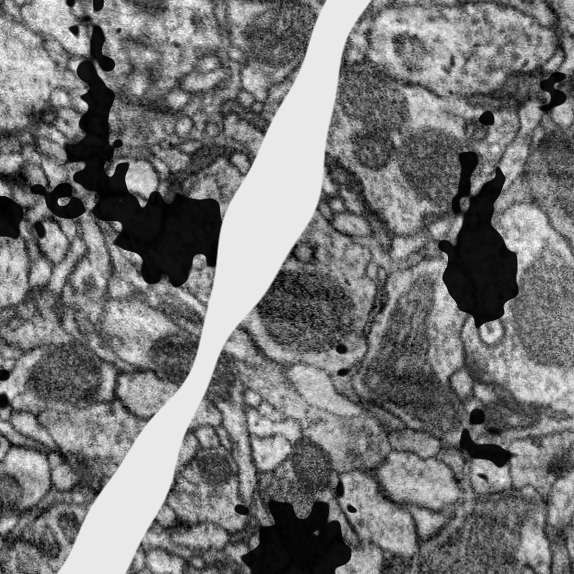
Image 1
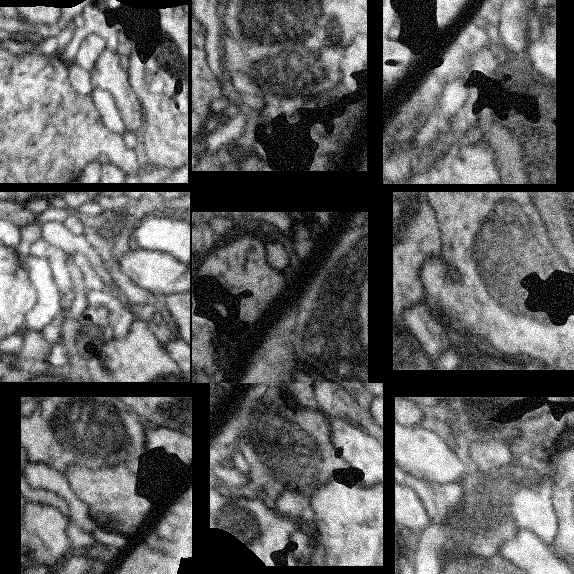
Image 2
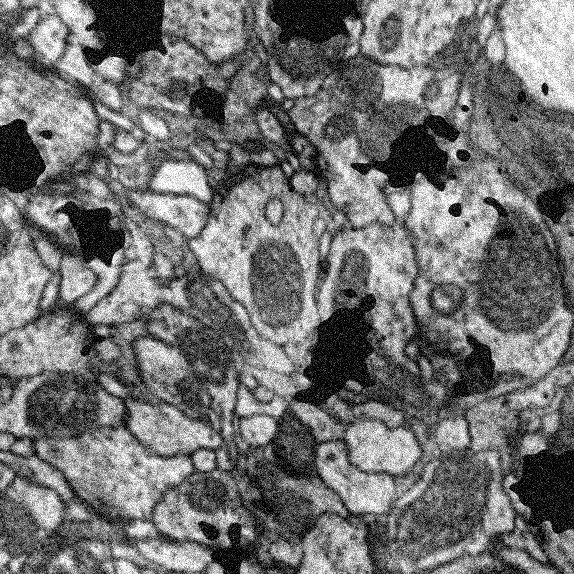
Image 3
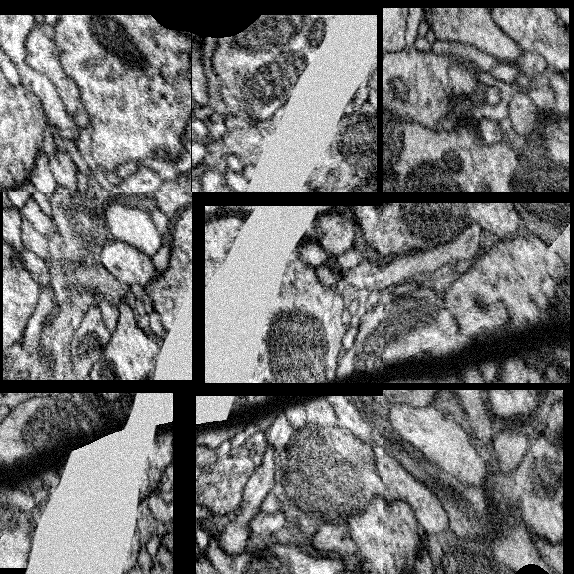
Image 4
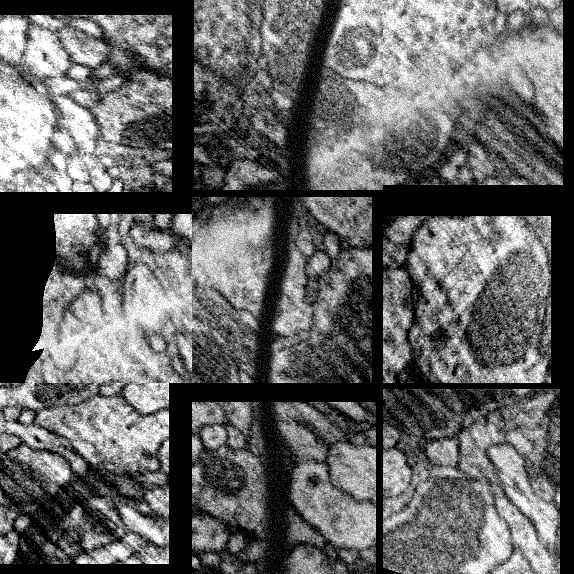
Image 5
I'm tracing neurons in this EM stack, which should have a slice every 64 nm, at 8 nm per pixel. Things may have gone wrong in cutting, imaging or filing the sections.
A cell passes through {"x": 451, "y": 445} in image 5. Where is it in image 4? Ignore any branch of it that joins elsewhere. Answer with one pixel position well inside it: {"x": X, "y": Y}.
{"x": 511, "y": 450}

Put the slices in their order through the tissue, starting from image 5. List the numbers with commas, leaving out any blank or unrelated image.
5, 3, 1, 2, 4

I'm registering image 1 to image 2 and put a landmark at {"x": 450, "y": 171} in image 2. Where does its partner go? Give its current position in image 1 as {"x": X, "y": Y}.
{"x": 509, "y": 229}

